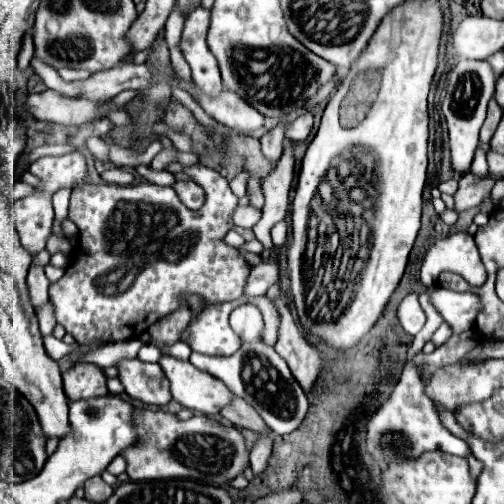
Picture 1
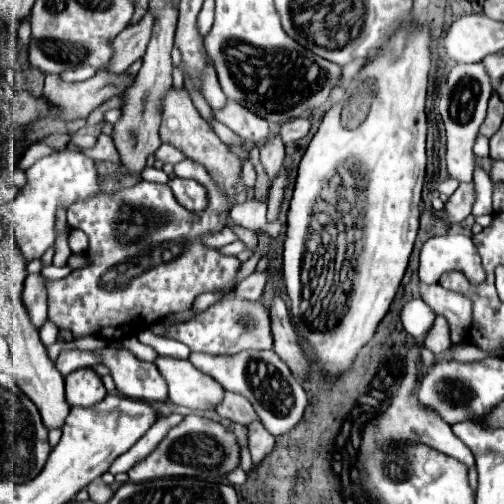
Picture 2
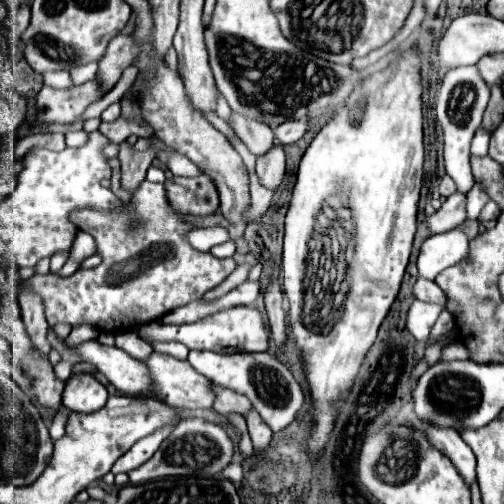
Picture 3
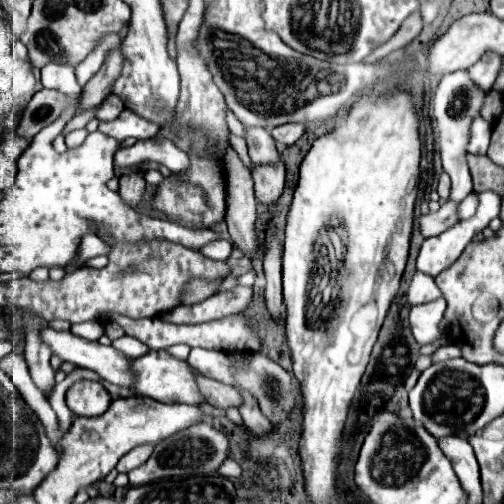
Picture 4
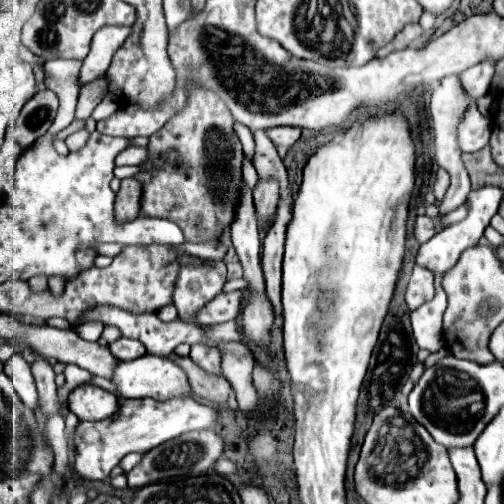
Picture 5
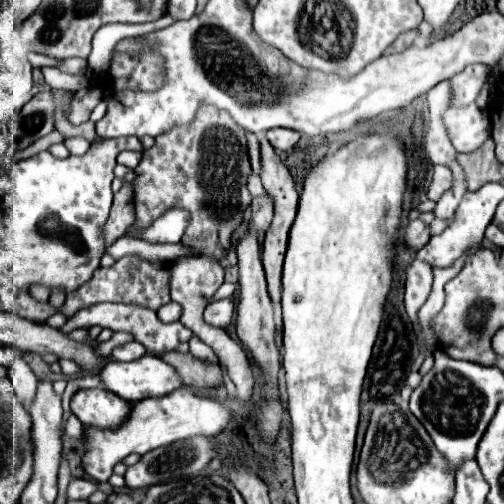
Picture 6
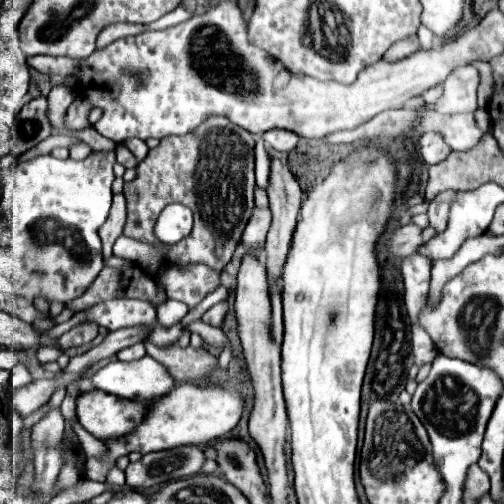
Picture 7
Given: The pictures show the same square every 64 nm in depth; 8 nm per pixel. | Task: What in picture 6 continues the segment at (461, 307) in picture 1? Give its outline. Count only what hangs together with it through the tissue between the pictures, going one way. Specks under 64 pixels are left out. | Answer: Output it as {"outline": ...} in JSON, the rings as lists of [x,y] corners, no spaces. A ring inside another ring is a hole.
{"outline":[[[414,260],[406,270],[406,296],[404,296],[406,312],[412,324],[416,324],[416,312],[426,302],[430,290],[432,290],[432,268],[422,260]]]}

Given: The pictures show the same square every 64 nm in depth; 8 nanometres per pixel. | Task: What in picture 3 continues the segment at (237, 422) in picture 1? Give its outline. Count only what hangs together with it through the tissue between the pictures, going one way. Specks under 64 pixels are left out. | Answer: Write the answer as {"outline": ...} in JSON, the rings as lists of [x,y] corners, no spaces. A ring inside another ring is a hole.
{"outline":[[[214,386],[214,392],[216,392],[216,402],[214,402],[214,410],[222,416],[228,416],[228,414],[240,414],[240,416],[246,416],[250,410],[252,410],[252,404],[246,396],[238,394],[238,392],[232,392],[228,388],[222,388],[222,386]]]}

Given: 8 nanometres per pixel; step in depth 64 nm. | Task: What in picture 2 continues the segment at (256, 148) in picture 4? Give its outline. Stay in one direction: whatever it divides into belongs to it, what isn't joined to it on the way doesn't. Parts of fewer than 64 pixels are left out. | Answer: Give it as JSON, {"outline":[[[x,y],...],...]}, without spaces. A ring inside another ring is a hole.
{"outline":[[[226,100],[224,108],[220,108],[220,110],[212,108],[212,114],[218,122],[226,124],[232,132],[236,132],[248,144],[260,146],[270,136],[268,122],[234,100]]]}

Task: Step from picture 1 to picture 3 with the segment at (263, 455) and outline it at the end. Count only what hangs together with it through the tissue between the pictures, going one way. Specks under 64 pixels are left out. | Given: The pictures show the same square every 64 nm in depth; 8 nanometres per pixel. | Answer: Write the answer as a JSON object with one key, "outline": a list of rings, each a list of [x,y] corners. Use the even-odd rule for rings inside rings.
{"outline":[[[254,410],[246,416],[246,422],[248,422],[248,434],[254,444],[254,452],[264,452],[270,446],[272,430],[264,424],[264,420]]]}

